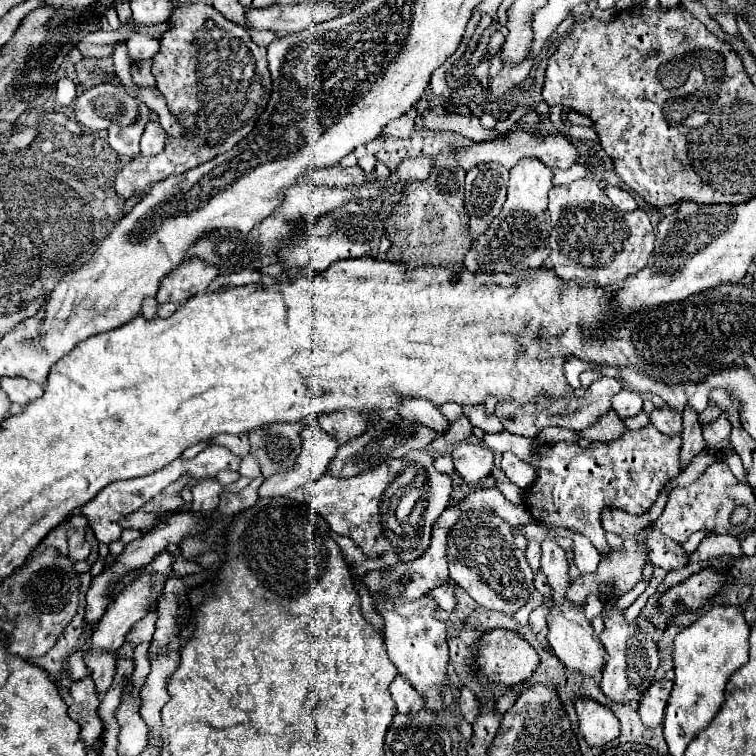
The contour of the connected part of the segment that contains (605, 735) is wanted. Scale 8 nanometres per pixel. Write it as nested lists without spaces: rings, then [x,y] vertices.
[[[577,701],[579,727],[589,745],[605,745],[619,737],[621,723],[615,713],[597,701]]]

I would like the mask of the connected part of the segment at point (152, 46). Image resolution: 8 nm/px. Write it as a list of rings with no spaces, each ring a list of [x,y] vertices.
[[[131,33],[129,41],[127,41],[127,55],[129,55],[131,63],[151,59],[157,51],[159,51],[157,39],[151,39],[151,37],[141,35],[141,33]]]

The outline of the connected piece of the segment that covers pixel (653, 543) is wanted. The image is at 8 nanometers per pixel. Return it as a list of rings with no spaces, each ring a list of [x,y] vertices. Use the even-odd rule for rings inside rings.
[[[657,529],[649,531],[647,547],[649,549],[649,561],[667,572],[681,569],[689,563],[689,553],[679,543],[665,537]]]

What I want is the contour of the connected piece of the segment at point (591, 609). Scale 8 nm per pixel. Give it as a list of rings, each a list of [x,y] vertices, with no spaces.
[[[589,595],[587,601],[585,601],[585,615],[587,615],[587,619],[591,619],[595,615],[601,615],[601,611],[603,611],[603,603],[599,601],[599,597]]]

